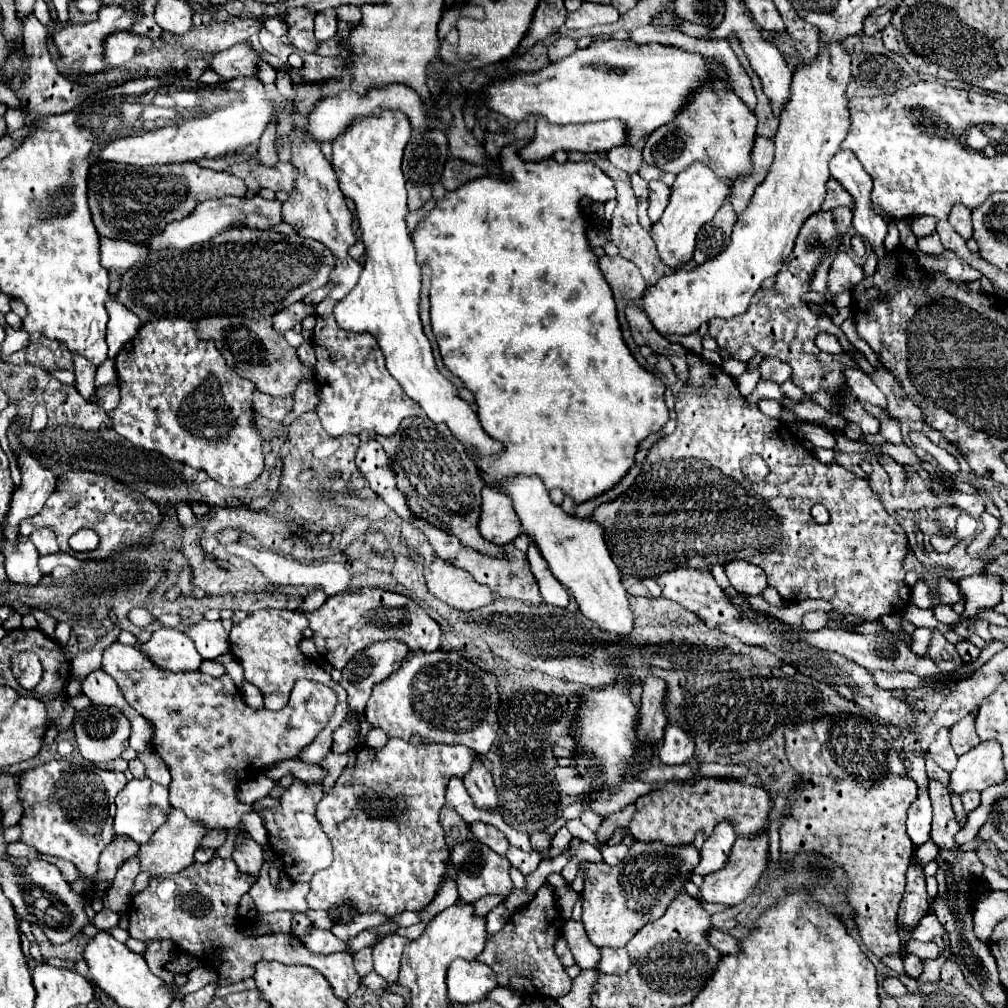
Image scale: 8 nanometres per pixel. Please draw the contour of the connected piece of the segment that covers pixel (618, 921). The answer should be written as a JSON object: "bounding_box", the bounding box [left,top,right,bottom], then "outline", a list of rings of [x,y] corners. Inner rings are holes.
{"bounding_box":[580,842,700,948],"outline":[[[634,842],[628,856],[616,866],[584,862],[580,866],[580,870],[586,870],[582,924],[590,942],[598,948],[626,946],[644,924],[664,916],[670,902],[690,880],[698,862],[700,850],[694,848],[694,844],[664,846],[662,842]]]}

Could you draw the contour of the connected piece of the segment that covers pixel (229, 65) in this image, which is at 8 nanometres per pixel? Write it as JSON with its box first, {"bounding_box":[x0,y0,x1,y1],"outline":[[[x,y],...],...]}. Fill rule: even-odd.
{"bounding_box":[208,44,258,80],"outline":[[[236,44],[214,54],[208,60],[208,68],[214,70],[222,80],[232,80],[238,76],[256,76],[258,52],[252,46]]]}

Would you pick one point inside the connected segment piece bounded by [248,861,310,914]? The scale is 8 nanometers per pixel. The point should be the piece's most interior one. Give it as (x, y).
(267, 898)

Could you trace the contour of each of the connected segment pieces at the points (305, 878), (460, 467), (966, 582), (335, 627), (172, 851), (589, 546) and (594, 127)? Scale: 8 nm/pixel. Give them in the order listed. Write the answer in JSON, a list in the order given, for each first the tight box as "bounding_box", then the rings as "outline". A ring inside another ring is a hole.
[{"bounding_box":[260,780,332,882],"outline":[[[294,780],[294,784],[286,788],[278,798],[278,806],[260,812],[262,824],[268,832],[268,844],[282,862],[282,870],[292,882],[310,882],[314,872],[324,870],[332,864],[332,846],[328,842],[328,836],[320,830],[320,822],[314,814],[314,806],[322,796],[322,784]]]},{"bounding_box":[378,416,500,554],"outline":[[[414,416],[412,420],[402,422],[398,430],[408,430],[408,434],[398,432],[392,436],[378,436],[378,440],[392,460],[396,484],[404,490],[412,510],[420,514],[420,518],[428,518],[434,526],[452,530],[452,534],[468,542],[474,550],[484,550],[484,554],[500,554],[500,548],[480,538],[480,532],[476,530],[484,480],[476,470],[476,464],[472,464],[466,446],[454,438],[446,424],[434,424],[426,416]]]},{"bounding_box":[957,574,1002,618],"outline":[[[974,574],[957,582],[966,594],[962,618],[973,617],[979,609],[993,609],[1002,598],[1002,580],[996,574]]]},{"bounding_box":[300,588,440,670],"outline":[[[354,588],[330,596],[314,612],[300,612],[308,618],[308,626],[314,632],[312,640],[316,650],[338,670],[346,666],[350,656],[380,640],[400,640],[408,646],[408,650],[422,652],[432,652],[440,646],[440,626],[428,618],[428,614],[412,598],[382,588]]]},{"bounding_box":[136,808,206,878],"outline":[[[172,808],[172,814],[168,814],[168,822],[160,830],[156,830],[156,834],[152,834],[152,838],[144,846],[140,846],[140,852],[136,854],[140,862],[140,870],[150,872],[150,878],[182,872],[194,862],[194,852],[204,836],[206,830],[202,826],[196,826],[184,812]]]},{"bounding_box":[498,476,634,636],"outline":[[[520,476],[508,478],[508,482],[498,484],[512,498],[514,510],[524,530],[536,540],[542,556],[550,566],[550,572],[558,582],[562,582],[568,588],[580,612],[592,622],[596,622],[596,626],[602,630],[620,636],[630,634],[634,628],[634,616],[630,612],[630,602],[626,596],[626,588],[622,586],[620,572],[616,570],[616,564],[612,562],[610,552],[604,544],[600,524],[596,524],[594,520],[580,520],[570,514],[564,514],[560,506],[552,504],[548,490],[544,490],[540,478]]]},{"bounding_box":[520,118,630,162],"outline":[[[544,118],[536,122],[536,138],[520,152],[520,156],[528,162],[538,162],[544,158],[550,158],[556,150],[564,148],[564,150],[580,150],[580,152],[608,152],[616,146],[624,146],[628,142],[630,130],[626,126],[624,120],[604,120],[604,122],[586,122],[586,124],[568,124],[568,126],[560,126],[560,124],[550,124]]]}]

